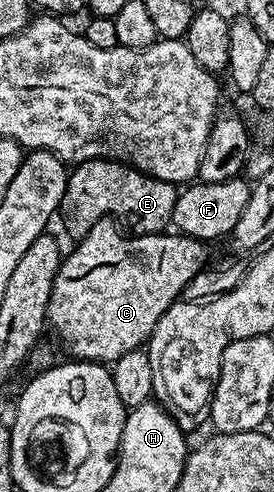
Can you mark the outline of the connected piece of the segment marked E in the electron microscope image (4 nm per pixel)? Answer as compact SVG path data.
M92 158L89 162L72 167L67 180L67 192L61 201L59 222L61 218L73 240L87 236L100 218L107 217L116 220L134 235L160 234L172 223L178 193L174 183L152 178L133 166L107 158Z

